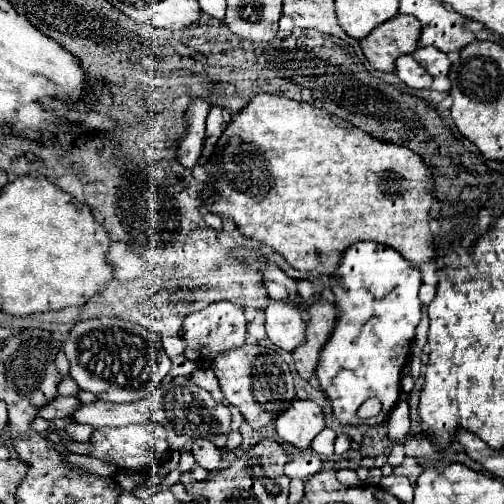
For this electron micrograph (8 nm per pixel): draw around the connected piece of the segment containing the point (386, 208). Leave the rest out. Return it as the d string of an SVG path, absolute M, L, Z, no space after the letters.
M256 94L234 118L232 122L226 124L222 136L218 138L216 146L214 146L214 154L208 158L208 162L204 164L204 170L210 176L210 186L214 190L214 204L210 206L212 214L218 214L220 218L230 218L232 222L236 222L238 230L264 244L270 246L274 252L282 254L288 264L296 270L302 272L316 272L316 274L332 274L338 266L340 254L352 244L352 242L360 242L360 240L372 240L372 242L380 242L386 246L392 246L394 250L398 250L402 254L402 258L410 260L412 266L418 266L422 262L430 262L434 258L434 250L430 248L432 244L432 232L428 226L430 220L430 204L434 200L432 196L432 180L430 180L430 170L426 168L426 164L422 162L422 158L418 154L414 154L410 148L402 146L402 144L394 144L394 142L384 142L374 138L372 134L356 128L354 124L332 116L308 102L298 102L298 100L290 100L286 96L276 96L276 94Z

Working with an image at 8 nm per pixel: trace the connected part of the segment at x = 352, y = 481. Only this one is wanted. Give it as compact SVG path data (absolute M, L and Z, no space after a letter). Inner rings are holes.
M338 470L336 476L338 476L338 480L344 486L360 486L360 480L358 480L358 476L356 476L354 470Z

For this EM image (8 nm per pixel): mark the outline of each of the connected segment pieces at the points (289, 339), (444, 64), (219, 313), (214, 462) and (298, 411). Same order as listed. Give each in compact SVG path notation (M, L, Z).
M270 300L266 306L266 332L276 346L292 352L300 342L304 342L300 306L292 300Z
M424 46L424 48L418 48L414 50L412 58L424 66L424 70L428 70L430 76L446 76L448 70L450 70L450 60L444 52L436 50L434 46Z
M212 302L204 310L194 312L194 314L190 314L184 320L182 334L188 340L184 356L204 364L204 362L210 362L212 356L216 356L216 354L220 354L224 350L230 350L232 346L242 346L244 344L244 338L246 338L246 318L244 318L242 308L236 306L234 302Z
M206 438L192 440L192 454L196 458L196 464L206 470L216 470L220 466L220 450Z
M292 400L274 420L274 426L284 442L296 448L308 448L314 436L324 430L324 414L314 400Z

